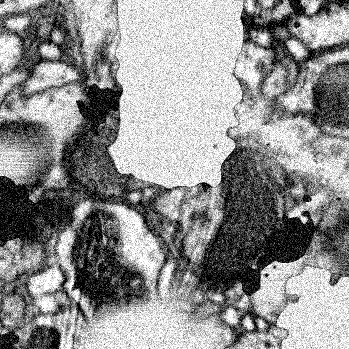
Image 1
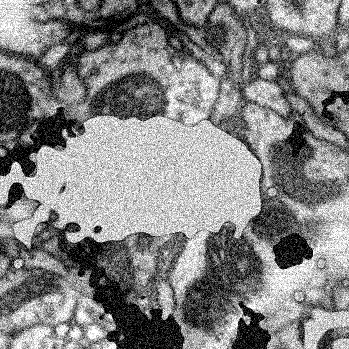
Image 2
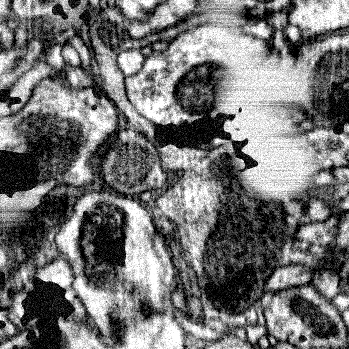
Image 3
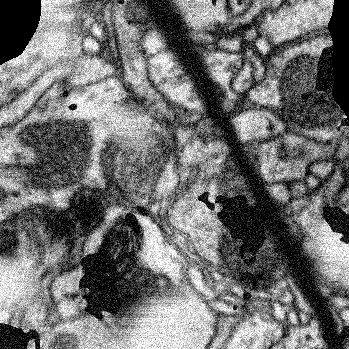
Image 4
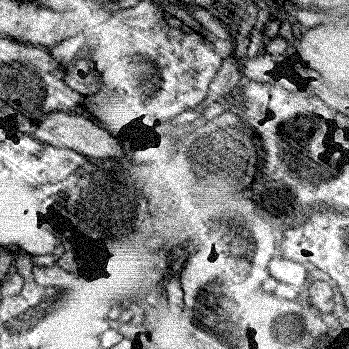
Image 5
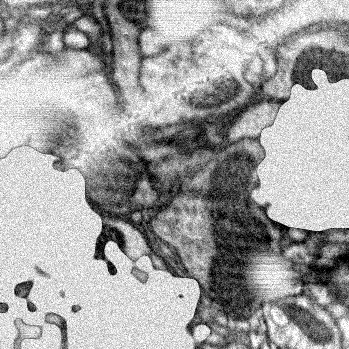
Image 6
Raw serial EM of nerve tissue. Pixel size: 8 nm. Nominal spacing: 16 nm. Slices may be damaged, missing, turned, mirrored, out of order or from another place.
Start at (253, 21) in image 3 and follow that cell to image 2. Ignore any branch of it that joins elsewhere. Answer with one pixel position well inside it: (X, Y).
(97, 39)

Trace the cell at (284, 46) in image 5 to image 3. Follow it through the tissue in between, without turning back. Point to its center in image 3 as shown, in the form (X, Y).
(70, 56)

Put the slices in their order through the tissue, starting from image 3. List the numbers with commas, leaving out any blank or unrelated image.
3, 6, 4, 1, 2, 5

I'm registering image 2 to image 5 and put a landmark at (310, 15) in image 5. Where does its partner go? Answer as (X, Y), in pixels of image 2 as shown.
(300, 41)

